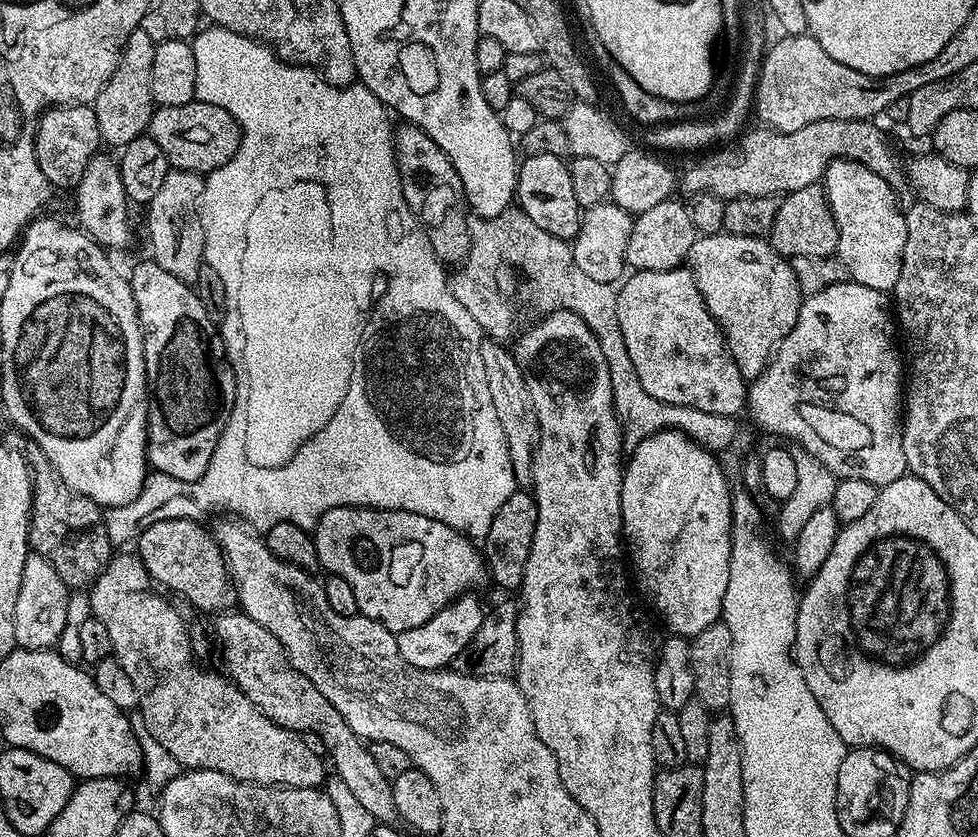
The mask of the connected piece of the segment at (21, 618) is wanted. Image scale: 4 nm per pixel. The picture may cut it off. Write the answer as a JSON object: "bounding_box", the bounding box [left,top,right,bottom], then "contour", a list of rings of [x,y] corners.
{"bounding_box":[14,554,70,650],"contour":[[[29,554],[26,558],[26,566],[22,566],[22,586],[18,586],[18,602],[14,606],[14,638],[19,647],[48,650],[56,645],[62,630],[70,622],[68,595],[70,595],[70,589],[62,582],[62,578],[58,578],[58,570],[54,570],[54,566],[46,562],[46,558]]]}

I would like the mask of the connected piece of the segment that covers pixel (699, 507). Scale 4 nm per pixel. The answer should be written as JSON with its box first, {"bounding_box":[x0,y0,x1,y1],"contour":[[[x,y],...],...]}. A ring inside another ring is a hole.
{"bounding_box":[620,428,732,637],"contour":[[[668,428],[665,432],[655,432],[635,445],[632,457],[627,457],[624,468],[624,481],[620,497],[622,498],[622,522],[624,523],[624,536],[627,547],[630,549],[630,564],[640,571],[640,580],[644,583],[646,591],[652,595],[652,604],[660,611],[660,616],[672,627],[671,631],[678,636],[694,637],[706,626],[717,623],[724,611],[726,598],[726,582],[730,582],[730,526],[732,525],[732,488],[729,477],[715,455],[694,442],[685,432],[678,432],[675,428]]]}

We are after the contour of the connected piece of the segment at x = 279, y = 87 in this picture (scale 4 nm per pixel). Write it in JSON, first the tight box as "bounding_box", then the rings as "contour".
{"bounding_box":[103,27,517,546],"contour":[[[201,27],[192,37],[190,43],[196,59],[196,99],[202,102],[210,102],[214,106],[222,106],[222,110],[229,112],[240,123],[241,133],[238,150],[234,154],[234,158],[230,158],[230,162],[226,162],[222,167],[207,173],[199,207],[200,221],[204,227],[204,263],[214,266],[214,274],[218,274],[218,278],[222,278],[222,286],[226,286],[226,314],[223,324],[219,325],[219,329],[224,338],[224,348],[228,351],[228,361],[232,367],[232,373],[236,379],[236,401],[232,407],[226,430],[222,430],[222,438],[218,438],[218,446],[214,446],[210,466],[206,466],[206,474],[202,474],[202,478],[198,478],[194,482],[182,482],[161,472],[152,472],[144,481],[143,493],[136,500],[126,502],[126,506],[103,509],[104,525],[110,542],[113,546],[120,546],[127,540],[128,543],[135,541],[140,532],[146,530],[146,526],[154,526],[154,522],[166,522],[174,518],[199,521],[204,518],[200,516],[208,516],[211,512],[220,512],[216,514],[227,513],[224,512],[227,508],[232,511],[229,513],[233,517],[252,525],[253,529],[256,530],[267,530],[270,526],[278,526],[278,522],[294,522],[294,526],[302,526],[312,530],[322,518],[322,514],[326,514],[326,510],[334,510],[335,508],[402,510],[410,514],[422,514],[426,518],[434,518],[438,522],[446,522],[446,526],[457,528],[473,541],[483,541],[490,530],[490,522],[494,522],[494,514],[498,514],[499,508],[502,507],[502,502],[506,502],[506,498],[510,498],[510,494],[517,492],[516,475],[514,474],[514,466],[510,462],[510,450],[506,446],[506,434],[502,434],[502,425],[498,422],[498,413],[494,411],[494,402],[491,400],[490,390],[486,386],[486,370],[482,367],[482,354],[480,353],[482,333],[478,322],[474,322],[474,318],[470,318],[470,314],[463,308],[462,302],[458,302],[458,298],[454,298],[445,265],[441,264],[439,258],[434,254],[434,250],[430,246],[422,226],[414,218],[410,206],[406,206],[406,198],[402,194],[402,182],[396,165],[394,124],[388,121],[389,109],[380,103],[380,99],[365,84],[353,82],[345,88],[339,88],[323,80],[313,68],[304,68],[301,64],[287,64],[267,44],[261,44],[259,40],[252,40],[249,36],[243,36],[225,28]]]}

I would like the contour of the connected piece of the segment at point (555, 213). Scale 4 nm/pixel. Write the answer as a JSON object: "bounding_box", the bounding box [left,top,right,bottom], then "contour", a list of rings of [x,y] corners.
{"bounding_box":[514,153,582,242],"contour":[[[544,153],[525,155],[518,164],[514,200],[520,211],[528,215],[530,222],[546,230],[546,234],[554,234],[554,238],[569,242],[575,240],[580,229],[582,209],[578,198],[574,198],[570,170],[565,157]]]}

